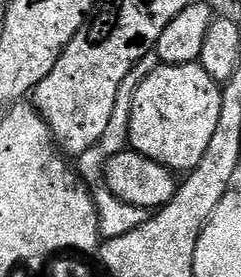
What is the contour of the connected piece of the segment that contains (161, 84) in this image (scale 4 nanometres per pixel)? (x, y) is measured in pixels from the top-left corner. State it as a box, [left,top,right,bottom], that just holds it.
[127,63,225,175]

